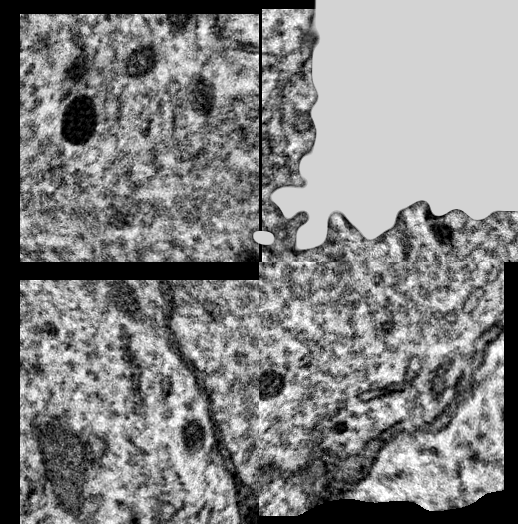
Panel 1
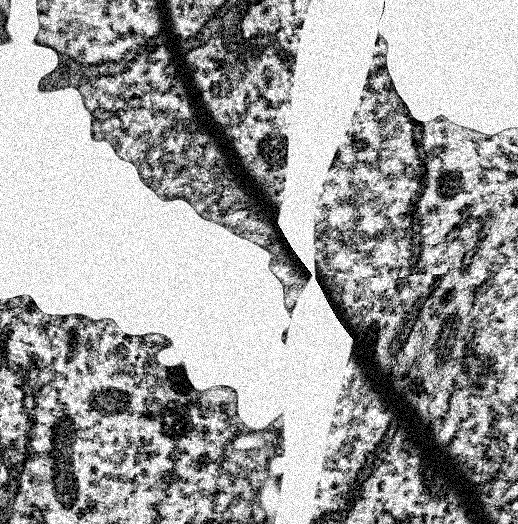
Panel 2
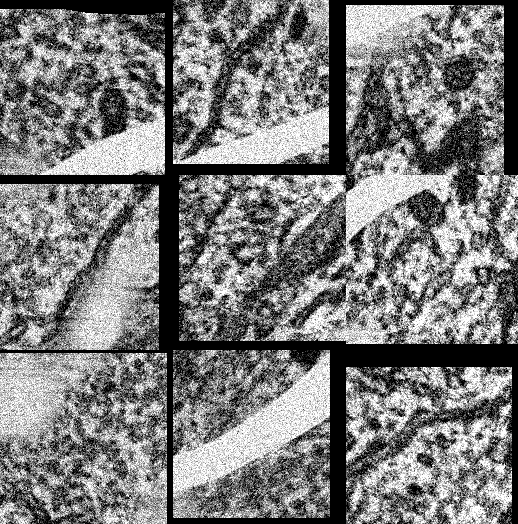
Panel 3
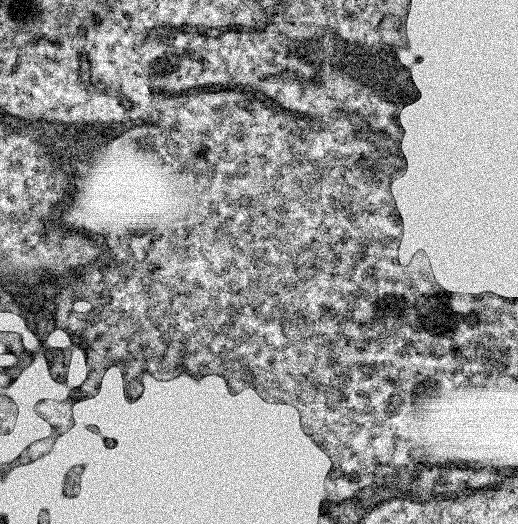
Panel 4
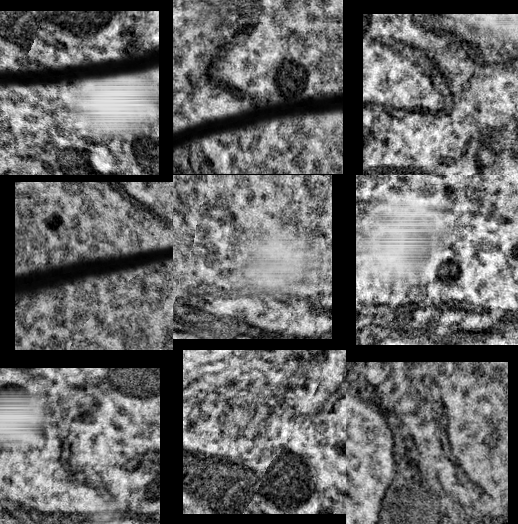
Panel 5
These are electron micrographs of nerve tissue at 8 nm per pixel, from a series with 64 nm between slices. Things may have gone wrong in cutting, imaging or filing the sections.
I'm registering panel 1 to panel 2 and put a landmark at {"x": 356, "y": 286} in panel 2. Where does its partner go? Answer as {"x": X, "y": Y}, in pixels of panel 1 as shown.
{"x": 250, "y": 295}

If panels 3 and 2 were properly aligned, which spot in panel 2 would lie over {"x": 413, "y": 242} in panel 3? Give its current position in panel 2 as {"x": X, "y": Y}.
{"x": 108, "y": 368}

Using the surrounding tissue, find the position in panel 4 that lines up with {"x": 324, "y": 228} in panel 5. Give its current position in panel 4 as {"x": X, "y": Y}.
{"x": 346, "y": 393}

